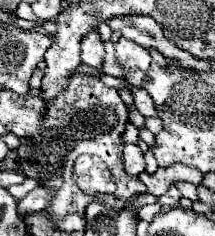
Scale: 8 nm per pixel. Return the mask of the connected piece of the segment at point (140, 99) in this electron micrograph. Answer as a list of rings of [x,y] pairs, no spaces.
[[[127,84],[127,86],[129,86],[129,90],[131,90],[131,96],[133,96],[133,100],[135,100],[137,110],[139,110],[145,118],[157,116],[155,104],[153,104],[153,100],[147,96],[147,92],[145,92],[143,88],[135,88],[135,86],[131,86],[131,84]]]

